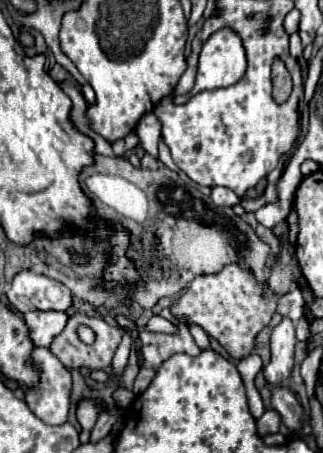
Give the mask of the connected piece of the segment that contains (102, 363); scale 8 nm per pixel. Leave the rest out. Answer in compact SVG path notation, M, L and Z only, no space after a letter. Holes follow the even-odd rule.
M74 313L70 315L64 331L50 343L48 349L52 349L52 353L56 353L56 357L68 369L80 369L80 367L106 369L112 363L112 357L118 345L120 345L120 329L116 325L110 325L98 317ZM78 325L88 325L94 329L96 341L92 347L84 345L78 339L76 335Z

